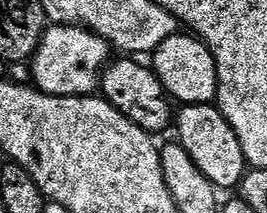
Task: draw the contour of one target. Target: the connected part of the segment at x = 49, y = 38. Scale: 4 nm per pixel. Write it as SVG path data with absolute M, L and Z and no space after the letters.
M51 24L44 29L39 47L29 59L30 81L36 90L55 97L94 95L101 82L101 71L108 65L112 47L101 36L84 26Z

